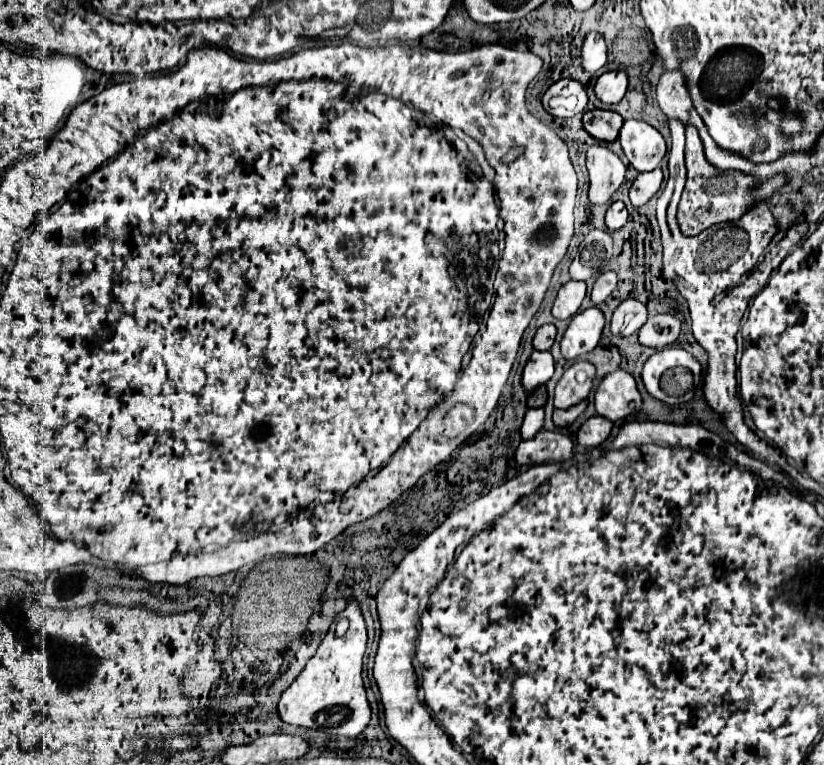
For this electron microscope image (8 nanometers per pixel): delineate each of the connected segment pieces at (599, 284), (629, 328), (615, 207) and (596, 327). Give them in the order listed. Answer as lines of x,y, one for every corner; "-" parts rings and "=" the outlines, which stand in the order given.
605,271
605,273
601,273
599,279
597,279
595,285
593,285
591,301
593,301
595,305
603,303
603,301
613,293
615,287
617,287
617,273
615,273
615,271
=
637,299
623,301
611,319
611,333
615,337
629,337
637,333
647,321
647,307
=
623,201
611,203
611,207
607,209
607,215
605,215
605,223
607,223
609,231
621,229
627,223
627,209
625,209
=
597,307
577,313
571,319
571,323
561,339
561,355
565,359
575,359
579,355
593,351
595,345
599,343
603,325
605,325
603,313

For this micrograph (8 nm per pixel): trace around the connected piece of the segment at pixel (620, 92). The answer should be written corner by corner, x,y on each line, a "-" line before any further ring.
623,69
607,71
601,77
597,77
595,95
607,105
615,105
615,103
619,103
625,97
627,87
629,87
627,71
623,71

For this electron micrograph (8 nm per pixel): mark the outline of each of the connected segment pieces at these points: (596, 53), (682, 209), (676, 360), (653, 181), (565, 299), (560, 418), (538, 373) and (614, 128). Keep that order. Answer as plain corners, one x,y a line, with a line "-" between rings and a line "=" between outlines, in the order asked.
591,31
583,41
583,69
589,73
597,73
607,65
607,43
605,37
597,31
=
693,125
685,129
687,145
685,145
685,163
687,163
687,185
679,203
677,221
683,235
699,235
703,229
719,223
737,221
747,213
747,209
755,207
759,201
767,201
773,197
781,187
789,183
789,177
785,173
777,173
769,179
757,179
751,173
741,171
719,171
713,167
703,153
703,143
699,139
699,133
=
665,347
657,353
653,353
645,365
643,365
643,371
641,371
641,379
645,383
645,389
659,401
667,403
667,405
679,405
679,403
687,403
694,397
694,391
687,391
683,395
667,395
661,387
661,377
663,373
667,373
669,369
675,369
675,367
683,367
687,369
695,383
702,378
701,363
691,355
687,353
685,349
681,347
=
653,169
649,173
639,173
637,179
633,181
631,185
631,191
629,191
629,199
635,207
641,207
645,205
661,187
661,181
663,181
663,173
661,169
=
569,281
559,289
559,295
553,305
555,319
571,319
585,297
585,281
=
585,399
585,401
581,401
581,403
577,403
577,405
573,405
571,409
555,409
555,413
553,413
553,423
557,425
557,427
569,427
583,411
585,411
585,407
589,405
589,401
=
533,351
523,369
523,387
527,391
535,391
553,377
553,369
553,355
549,351
=
595,109
595,111
587,111
583,115
583,127
599,141
605,143
613,143
619,135
619,129
623,125
623,117
615,111
603,111
603,109

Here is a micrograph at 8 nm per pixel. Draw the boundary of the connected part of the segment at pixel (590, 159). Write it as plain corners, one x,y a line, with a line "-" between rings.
591,145
587,151
587,171
589,171
589,201
607,203
611,195
625,181
623,161
603,145

